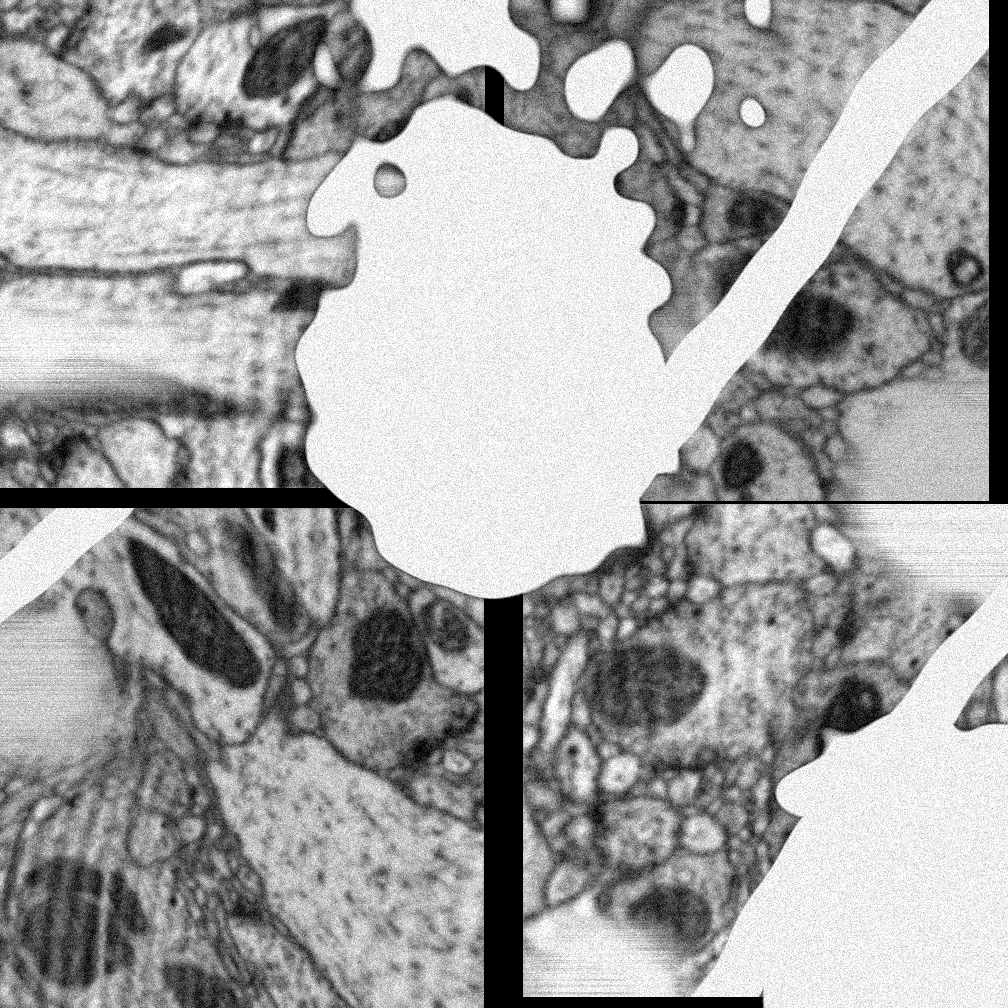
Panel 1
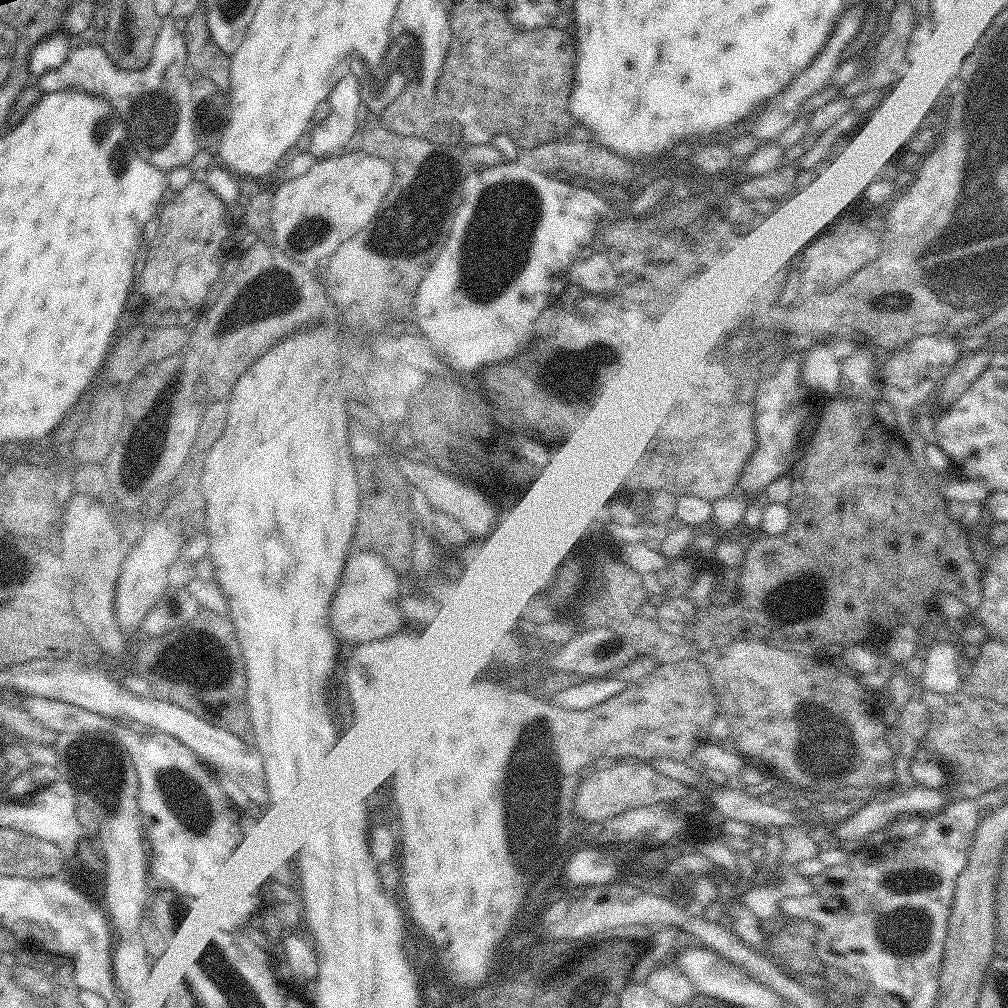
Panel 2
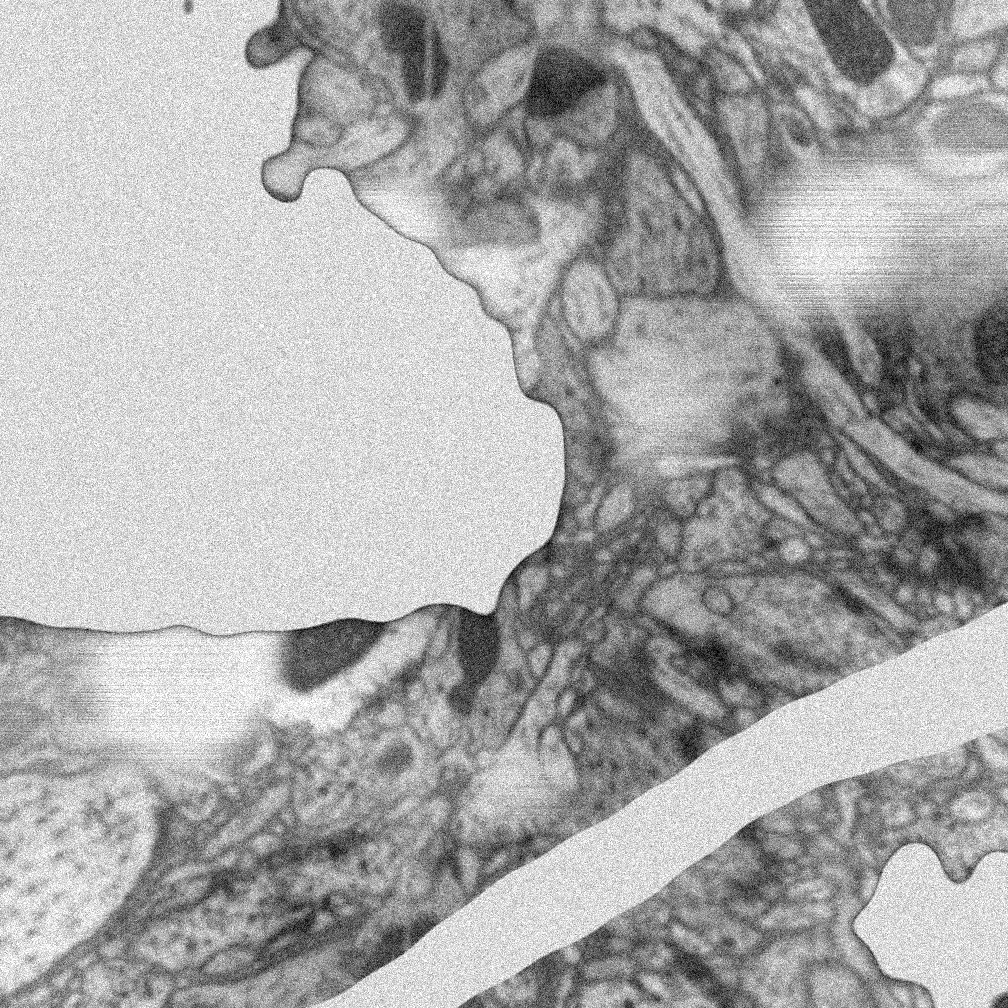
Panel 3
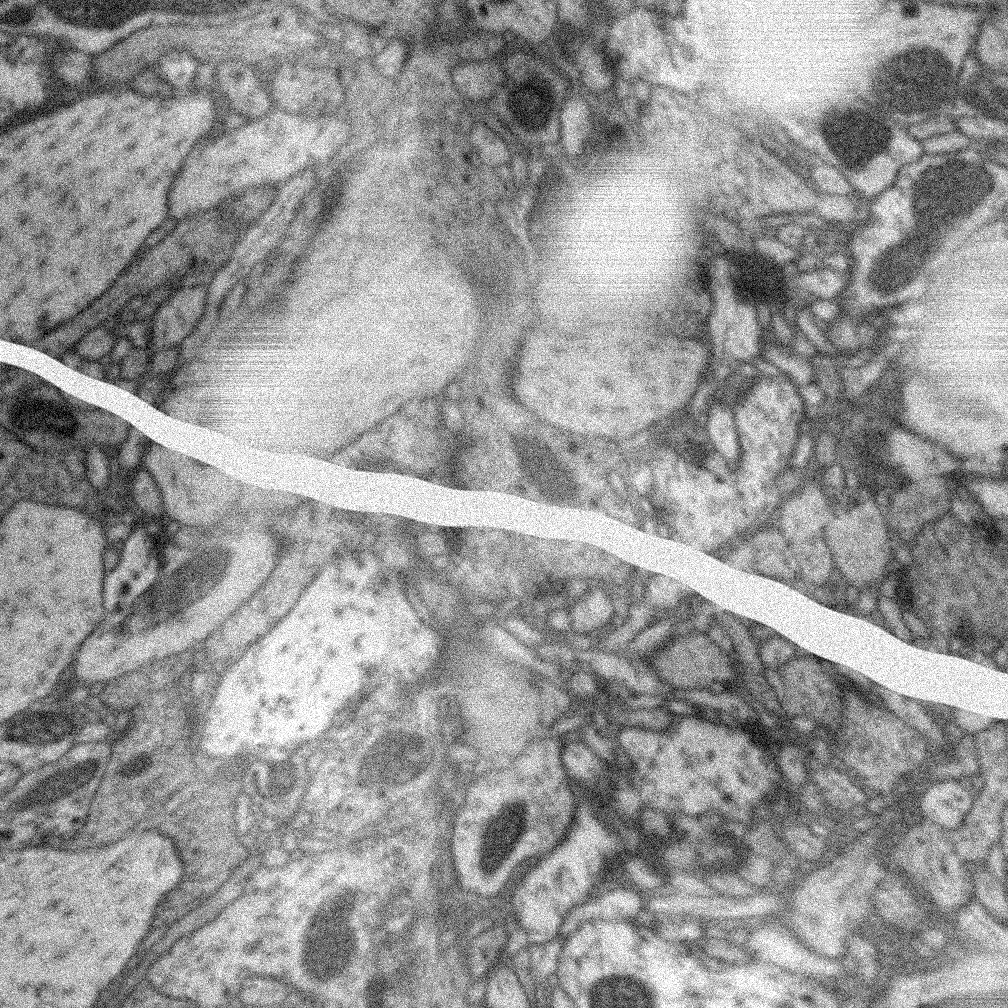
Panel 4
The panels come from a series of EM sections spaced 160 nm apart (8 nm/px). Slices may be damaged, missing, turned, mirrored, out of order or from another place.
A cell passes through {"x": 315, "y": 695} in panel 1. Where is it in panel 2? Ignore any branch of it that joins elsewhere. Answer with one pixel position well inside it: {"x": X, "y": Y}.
{"x": 495, "y": 79}

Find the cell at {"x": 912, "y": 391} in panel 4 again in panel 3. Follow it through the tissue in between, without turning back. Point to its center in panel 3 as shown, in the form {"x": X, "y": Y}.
{"x": 986, "y": 422}

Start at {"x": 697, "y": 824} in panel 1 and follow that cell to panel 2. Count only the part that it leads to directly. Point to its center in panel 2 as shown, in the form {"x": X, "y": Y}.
{"x": 942, "y": 678}

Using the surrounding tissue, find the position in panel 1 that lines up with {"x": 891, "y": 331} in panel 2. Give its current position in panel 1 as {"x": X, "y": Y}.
{"x": 39, "y": 853}

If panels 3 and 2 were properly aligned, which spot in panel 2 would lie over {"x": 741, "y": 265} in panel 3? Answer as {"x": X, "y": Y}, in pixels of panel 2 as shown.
{"x": 399, "y": 865}

